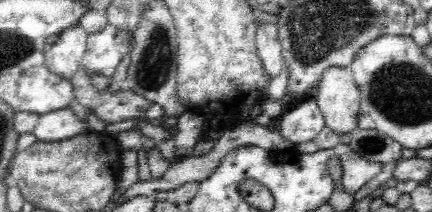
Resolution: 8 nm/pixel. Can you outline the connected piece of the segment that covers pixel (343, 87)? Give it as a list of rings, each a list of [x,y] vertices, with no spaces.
[[[351,67],[327,68],[319,80],[314,100],[327,128],[341,135],[357,129],[360,90]]]

